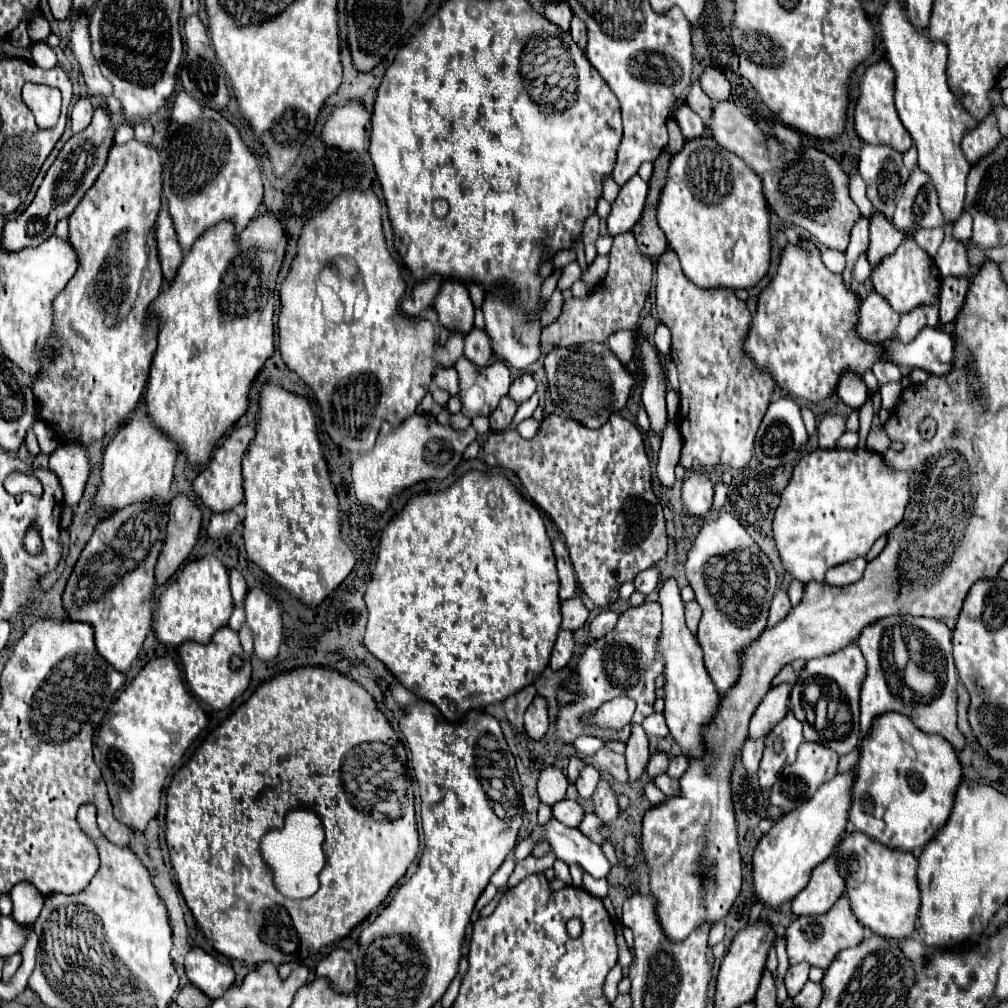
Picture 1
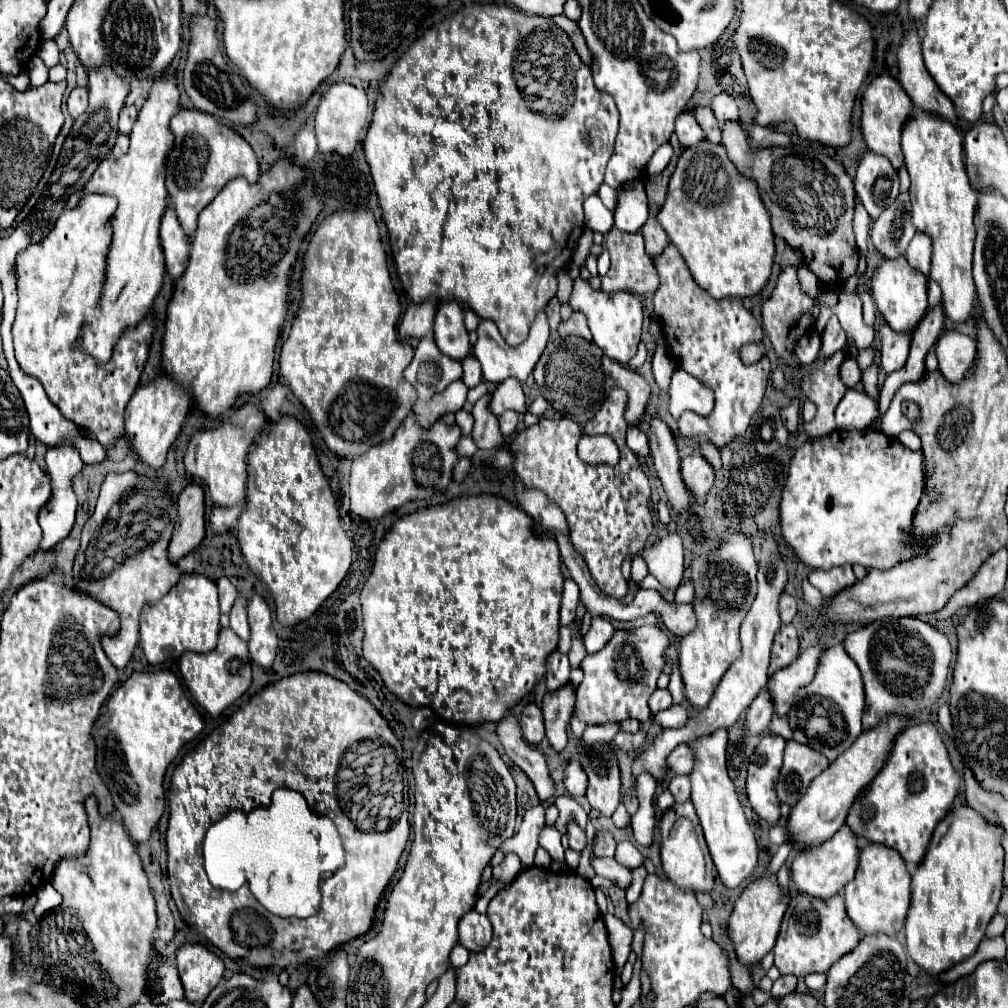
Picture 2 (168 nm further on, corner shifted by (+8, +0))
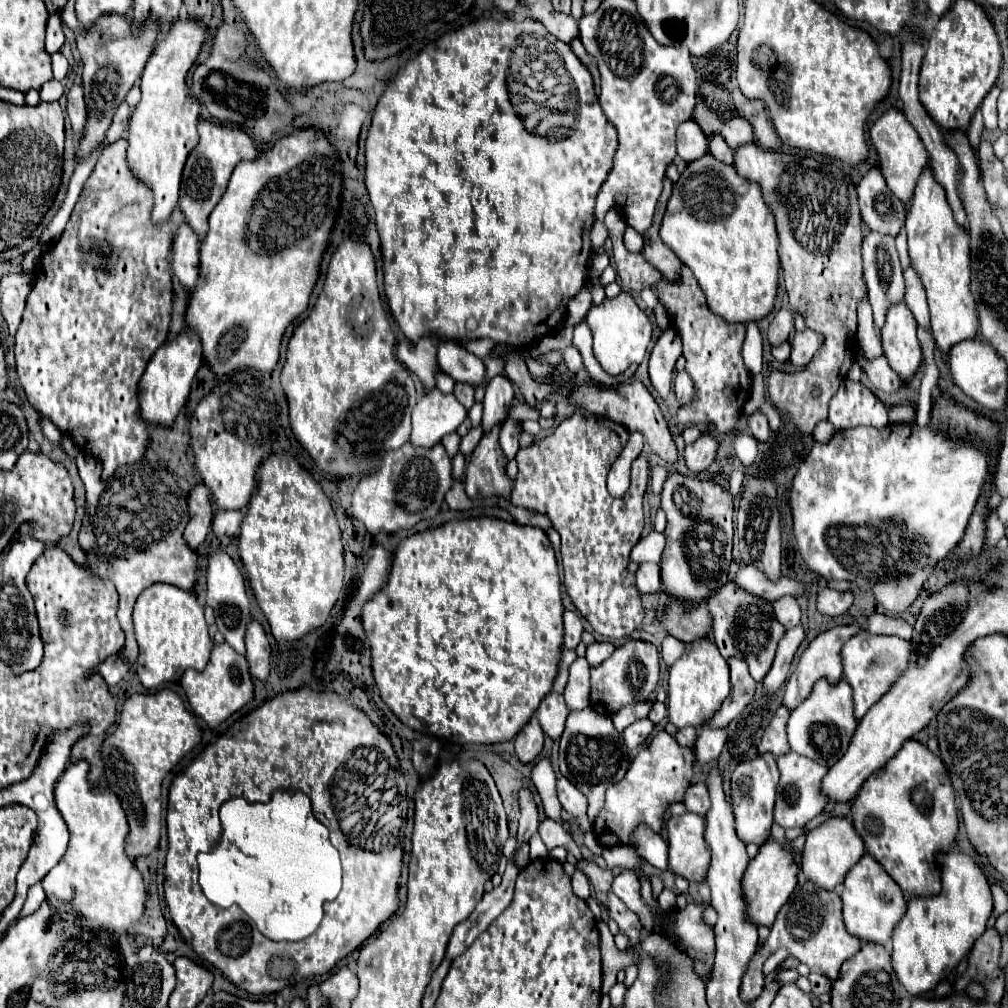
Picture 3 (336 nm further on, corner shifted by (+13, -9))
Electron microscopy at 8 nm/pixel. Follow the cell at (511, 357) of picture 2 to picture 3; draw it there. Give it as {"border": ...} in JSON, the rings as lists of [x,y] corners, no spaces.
{"border":[[[495,375],[487,387],[485,387],[485,399],[483,399],[483,429],[489,431],[499,421],[507,419],[507,409],[511,407],[511,401],[515,397],[513,383],[505,375]]]}

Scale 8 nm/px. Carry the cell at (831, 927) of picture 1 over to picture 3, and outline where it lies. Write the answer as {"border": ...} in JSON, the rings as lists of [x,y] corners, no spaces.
{"border":[[[803,881],[795,887],[789,901],[781,907],[781,911],[771,927],[771,935],[769,935],[767,943],[751,959],[749,969],[747,969],[743,983],[741,983],[741,999],[753,1001],[761,995],[761,991],[763,991],[763,965],[769,959],[769,955],[775,953],[777,949],[787,949],[789,955],[797,957],[803,965],[809,967],[809,971],[821,973],[829,979],[837,979],[841,963],[847,961],[849,957],[853,957],[859,951],[859,947],[861,947],[859,939],[853,937],[843,925],[841,897],[835,891],[825,891],[817,885],[813,885],[811,881]]]}

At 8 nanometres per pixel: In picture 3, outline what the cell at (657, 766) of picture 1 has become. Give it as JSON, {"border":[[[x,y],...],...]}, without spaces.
{"border":[[[637,825],[633,831],[633,845],[627,845],[639,853],[641,859],[651,863],[657,869],[667,869],[667,843],[661,835],[653,833],[653,829],[645,829],[645,825]]]}

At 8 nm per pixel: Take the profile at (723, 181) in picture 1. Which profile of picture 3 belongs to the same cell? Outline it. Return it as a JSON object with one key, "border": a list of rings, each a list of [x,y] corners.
{"border":[[[707,153],[685,167],[673,183],[661,239],[693,271],[709,309],[725,321],[759,321],[773,309],[779,279],[775,219],[757,183],[741,179],[731,165]]]}

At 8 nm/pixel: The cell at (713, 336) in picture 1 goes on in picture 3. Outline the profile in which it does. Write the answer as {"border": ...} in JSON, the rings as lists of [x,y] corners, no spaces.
{"border":[[[681,265],[679,281],[661,279],[657,285],[657,297],[665,305],[671,327],[681,335],[683,339],[683,357],[687,359],[685,371],[693,379],[699,399],[691,409],[679,409],[677,423],[681,427],[687,425],[699,425],[705,423],[709,427],[715,427],[719,433],[731,433],[737,429],[737,423],[743,413],[743,405],[749,397],[749,389],[741,389],[741,345],[745,341],[745,325],[743,323],[729,323],[723,321],[723,317],[711,313],[711,309],[705,303],[705,295],[699,289],[693,273],[689,267]]]}

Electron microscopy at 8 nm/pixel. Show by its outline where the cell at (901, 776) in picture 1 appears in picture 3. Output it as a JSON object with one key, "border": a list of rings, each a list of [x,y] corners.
{"border":[[[915,739],[905,741],[901,753],[881,771],[873,773],[859,789],[851,805],[851,821],[867,853],[885,867],[905,893],[933,895],[941,891],[935,853],[947,851],[953,845],[957,835],[957,809],[945,765],[927,745]]]}

